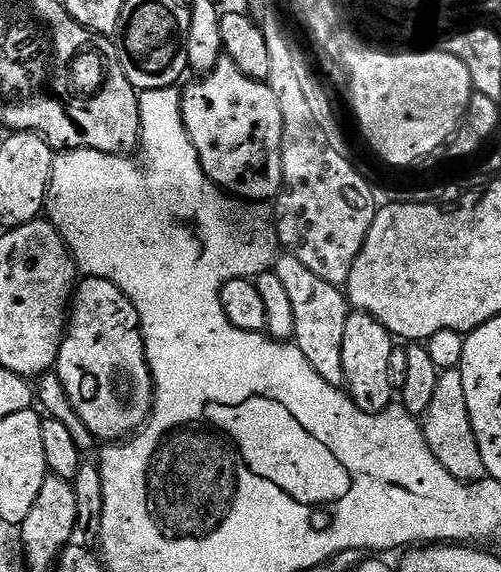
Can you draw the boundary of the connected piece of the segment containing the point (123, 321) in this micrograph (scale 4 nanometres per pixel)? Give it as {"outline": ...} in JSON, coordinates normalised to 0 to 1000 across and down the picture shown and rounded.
{"outline":[[[188,483],[164,488],[142,519],[142,551],[134,559],[130,589],[122,594],[110,649],[150,724],[196,771],[248,771],[289,740],[285,724],[299,724],[293,719],[293,696],[305,696],[305,668],[293,664],[305,664],[305,656],[281,640],[297,636],[281,633],[287,622],[289,600],[265,530],[222,493]]]}

